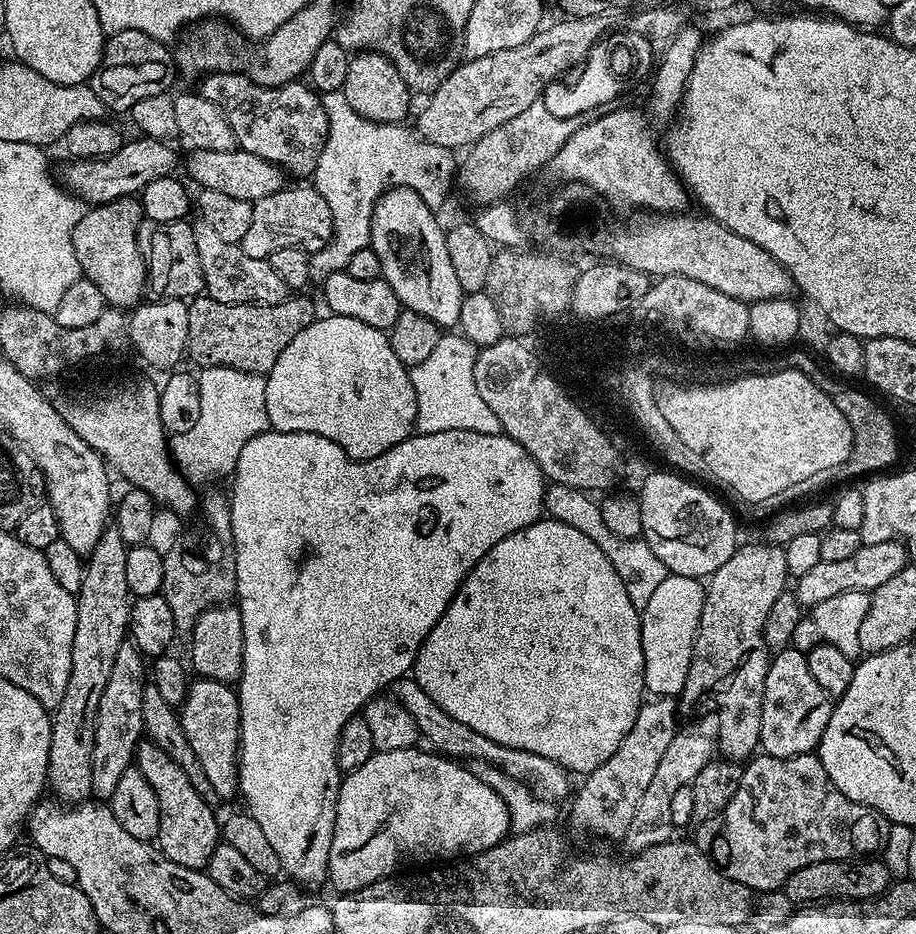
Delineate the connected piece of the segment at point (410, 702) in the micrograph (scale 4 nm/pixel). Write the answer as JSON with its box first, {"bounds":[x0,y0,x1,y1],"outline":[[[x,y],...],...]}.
{"bounds":[390,675,570,802],"outline":[[[411,675],[394,681],[390,692],[403,709],[410,713],[410,718],[414,718],[421,737],[429,740],[435,751],[461,762],[479,762],[497,768],[498,771],[505,772],[511,780],[528,785],[543,800],[561,802],[560,800],[569,799],[570,776],[562,766],[558,766],[558,762],[550,762],[550,758],[542,758],[542,754],[530,754],[526,750],[502,746],[491,738],[478,734],[478,730],[470,730],[470,726],[458,722],[458,718],[450,718],[450,714],[446,714],[446,710],[442,710],[442,706],[438,706],[438,702],[434,702],[434,698],[430,698],[430,694],[426,694],[426,690],[422,690],[422,686],[418,686],[418,682]]]}

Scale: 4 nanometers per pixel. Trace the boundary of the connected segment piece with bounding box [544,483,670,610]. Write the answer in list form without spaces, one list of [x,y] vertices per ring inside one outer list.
[[[549,483],[544,489],[544,512],[551,519],[574,526],[574,530],[582,530],[586,538],[593,540],[598,550],[602,550],[602,554],[610,558],[610,566],[618,570],[618,578],[622,578],[622,586],[626,586],[626,595],[630,598],[630,602],[634,602],[634,606],[642,610],[646,602],[650,602],[654,589],[670,574],[668,568],[662,562],[662,558],[658,558],[658,554],[650,550],[650,546],[643,538],[628,539],[614,534],[602,518],[600,504],[588,496],[591,495],[585,494],[581,489]]]

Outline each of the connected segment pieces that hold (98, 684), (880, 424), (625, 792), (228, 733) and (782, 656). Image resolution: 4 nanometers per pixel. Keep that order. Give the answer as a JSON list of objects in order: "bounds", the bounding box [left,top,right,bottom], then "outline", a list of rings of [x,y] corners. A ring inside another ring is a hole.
[{"bounds":[47,526,132,806],"outline":[[[115,526],[105,528],[102,538],[98,538],[98,546],[94,546],[86,558],[82,586],[75,593],[78,622],[74,626],[74,650],[70,654],[70,682],[66,682],[66,694],[62,694],[62,702],[58,702],[51,713],[48,759],[47,787],[51,795],[64,806],[85,803],[92,796],[90,765],[94,759],[94,726],[98,718],[98,702],[102,698],[102,690],[106,690],[106,681],[110,679],[110,669],[114,667],[118,646],[122,646],[128,636],[128,615],[132,609],[132,600],[126,586],[126,554],[129,547],[126,542],[122,542],[122,534],[118,534]]]},{"bounds":[740,388,900,521],"outline":[[[848,388],[845,392],[835,393],[834,396],[838,410],[842,410],[842,418],[850,422],[852,431],[852,453],[842,466],[830,466],[830,470],[822,470],[818,474],[813,474],[810,478],[805,478],[802,482],[794,482],[794,486],[786,486],[779,494],[774,494],[771,498],[765,498],[764,501],[750,502],[749,500],[740,500],[741,521],[744,520],[761,520],[767,521],[776,515],[781,508],[787,508],[803,501],[811,492],[820,492],[827,484],[839,485],[841,482],[848,482],[851,476],[864,476],[869,474],[880,474],[885,470],[891,469],[896,459],[900,456],[900,440],[896,437],[896,424],[888,417],[888,412],[876,400],[871,400],[864,392],[855,392],[854,389]],[[867,472],[872,472],[868,473]],[[839,480],[844,480],[840,481]]]},{"bounds":[570,698,678,841],"outline":[[[652,698],[641,703],[638,718],[634,718],[630,734],[618,742],[618,750],[614,750],[614,754],[610,754],[598,770],[587,773],[583,777],[584,785],[577,792],[575,789],[570,800],[574,827],[593,832],[596,836],[605,836],[608,840],[623,841],[638,810],[642,793],[653,780],[662,754],[666,754],[666,746],[670,746],[670,738],[674,738],[678,731],[676,704],[677,701],[672,698]]]},{"bounds":[178,678,240,800],"outline":[[[196,678],[188,685],[184,703],[178,709],[180,725],[190,750],[202,766],[202,774],[214,786],[217,797],[228,800],[238,792],[238,745],[240,742],[240,698],[232,684]]]},{"bounds":[760,647,833,758],"outline":[[[794,647],[781,648],[768,661],[766,670],[766,686],[760,699],[762,702],[762,730],[760,731],[760,748],[774,758],[790,758],[815,753],[820,747],[820,739],[826,730],[826,722],[830,722],[833,697],[818,686],[818,678],[810,674],[808,657]]]}]

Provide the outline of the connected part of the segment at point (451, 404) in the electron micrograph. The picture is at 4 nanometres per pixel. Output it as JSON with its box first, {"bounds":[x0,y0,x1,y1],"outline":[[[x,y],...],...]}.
{"bounds":[408,334,501,434],"outline":[[[462,334],[441,335],[438,346],[430,358],[418,362],[410,369],[408,377],[416,395],[417,433],[438,434],[438,430],[478,430],[478,434],[501,434],[500,423],[494,410],[486,406],[478,386],[474,386],[476,345]]]}

